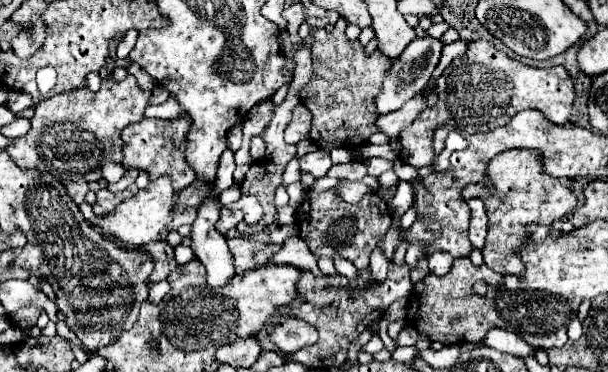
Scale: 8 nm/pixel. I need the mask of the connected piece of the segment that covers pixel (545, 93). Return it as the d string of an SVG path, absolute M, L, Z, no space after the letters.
M478 40L478 42L470 42L468 52L464 56L454 58L448 68L442 72L442 76L438 78L438 102L432 108L426 108L414 122L412 126L404 128L398 136L402 148L400 148L400 160L412 166L430 166L432 164L432 142L434 142L434 130L436 126L440 126L442 122L468 122L468 132L476 134L476 132L488 132L494 130L498 126L506 126L506 122L512 120L514 114L518 114L520 110L526 108L536 108L540 112L546 114L548 120L552 120L554 124L566 124L570 120L572 114L572 104L576 98L576 90L572 84L570 74L566 72L564 66L554 66L554 68L532 68L532 66L524 66L522 62L506 56L504 52L496 50L496 46L492 42L486 40Z

